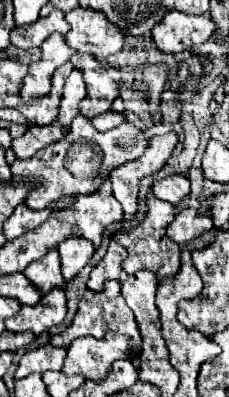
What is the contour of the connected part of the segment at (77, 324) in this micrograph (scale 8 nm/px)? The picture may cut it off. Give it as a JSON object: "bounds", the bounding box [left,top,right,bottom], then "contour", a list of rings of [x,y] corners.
{"bounds":[50,281,142,349],"contour":[[[114,281],[106,283],[106,291],[102,291],[102,293],[94,293],[94,291],[88,291],[88,289],[86,289],[84,297],[82,297],[80,303],[78,303],[78,311],[76,311],[74,321],[70,323],[70,327],[68,327],[66,331],[54,335],[54,337],[50,339],[50,345],[66,349],[66,347],[74,341],[74,337],[102,337],[102,333],[106,333],[106,331],[128,333],[130,339],[134,339],[134,343],[142,343],[142,339],[138,337],[138,327],[136,327],[134,315],[132,315],[132,311],[128,309],[126,301],[122,299],[120,283],[114,283]]]}

